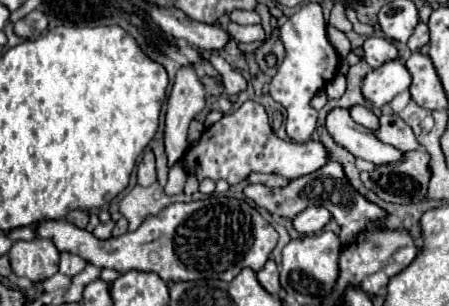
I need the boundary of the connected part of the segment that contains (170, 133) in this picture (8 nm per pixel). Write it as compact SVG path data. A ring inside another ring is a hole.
M181 68L177 72L173 90L167 100L167 114L165 114L165 152L167 164L173 166L177 160L183 158L189 142L187 130L191 120L203 110L203 86L193 72L193 68Z

